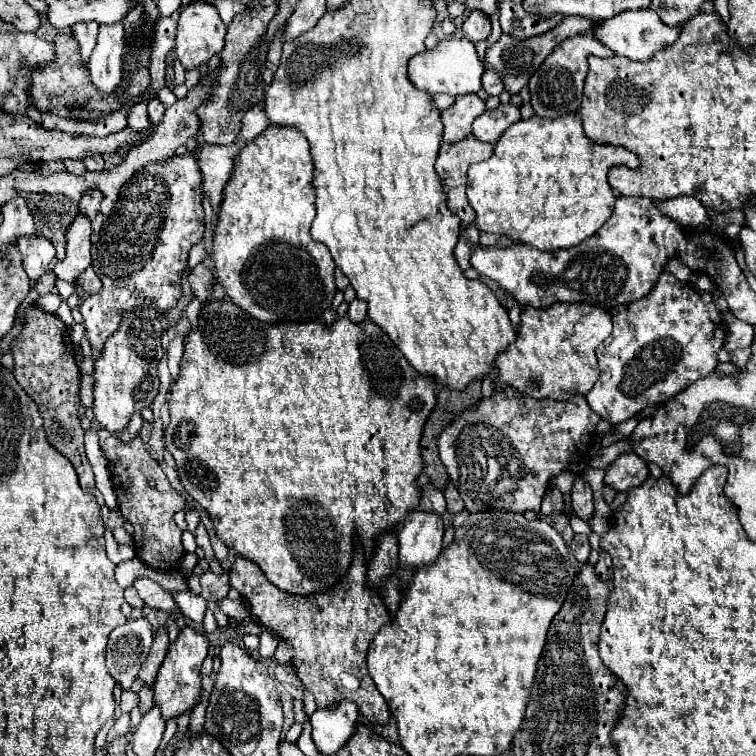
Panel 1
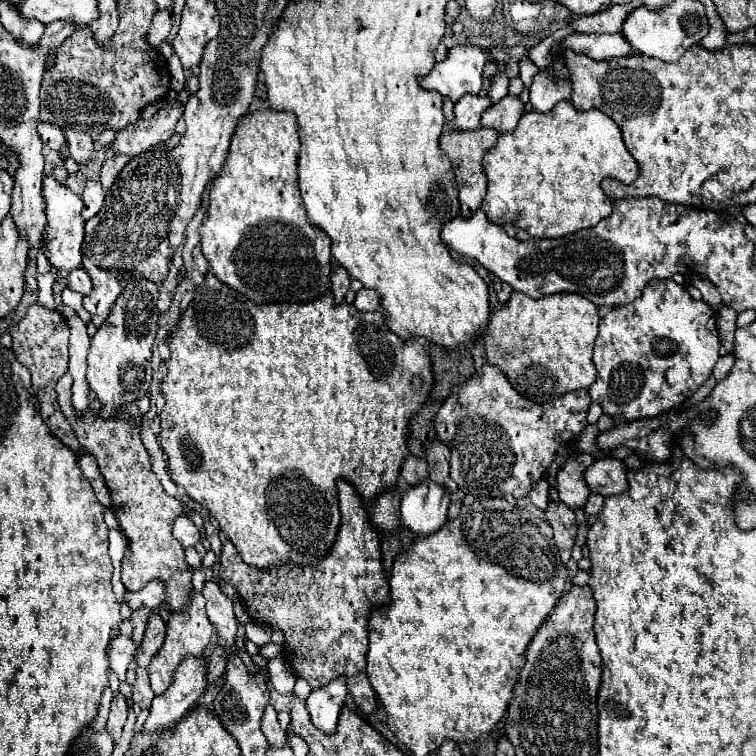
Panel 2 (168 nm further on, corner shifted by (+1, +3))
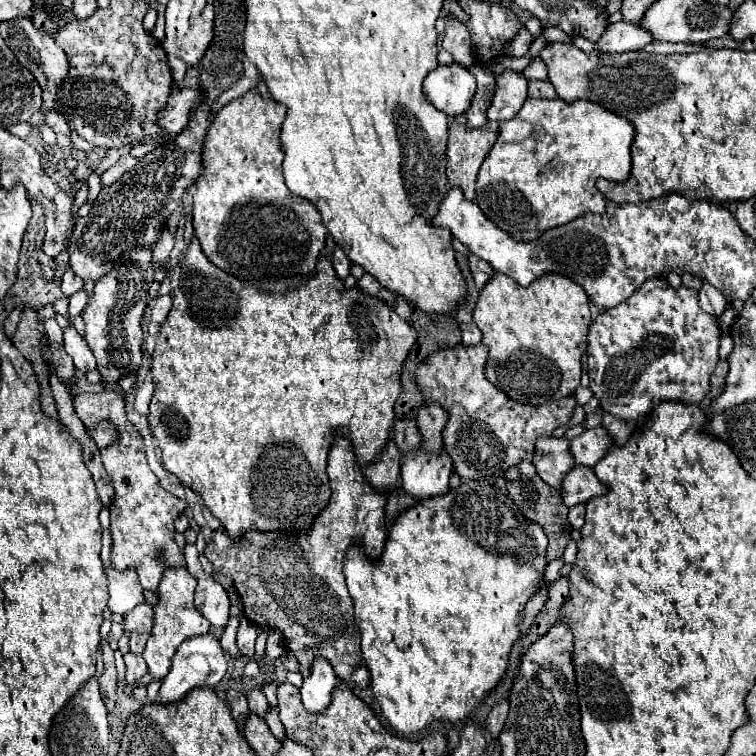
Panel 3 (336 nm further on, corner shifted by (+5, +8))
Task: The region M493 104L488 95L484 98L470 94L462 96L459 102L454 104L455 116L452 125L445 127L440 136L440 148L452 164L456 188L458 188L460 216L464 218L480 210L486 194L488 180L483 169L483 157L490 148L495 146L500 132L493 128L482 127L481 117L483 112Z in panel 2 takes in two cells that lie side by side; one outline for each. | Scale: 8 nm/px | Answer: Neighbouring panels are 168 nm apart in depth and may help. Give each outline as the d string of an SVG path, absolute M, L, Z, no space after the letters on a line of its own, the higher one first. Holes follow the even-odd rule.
M466 94L462 96L455 106L455 116L452 121L452 129L472 131L481 129L481 117L487 108L491 107L494 102L489 96L482 98L478 95Z
M451 126L445 127L441 133L440 148L451 161L456 188L458 188L460 216L464 216L464 218L471 216L482 207L488 182L483 169L483 157L490 148L495 146L499 133L493 128L481 127L479 130L463 131L452 129Z

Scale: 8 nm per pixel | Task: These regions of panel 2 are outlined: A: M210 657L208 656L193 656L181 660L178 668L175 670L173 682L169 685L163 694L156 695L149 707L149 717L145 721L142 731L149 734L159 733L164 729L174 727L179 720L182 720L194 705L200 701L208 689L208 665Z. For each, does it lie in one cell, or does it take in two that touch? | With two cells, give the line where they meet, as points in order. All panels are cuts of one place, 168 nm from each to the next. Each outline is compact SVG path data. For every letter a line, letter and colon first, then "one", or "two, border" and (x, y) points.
A: one

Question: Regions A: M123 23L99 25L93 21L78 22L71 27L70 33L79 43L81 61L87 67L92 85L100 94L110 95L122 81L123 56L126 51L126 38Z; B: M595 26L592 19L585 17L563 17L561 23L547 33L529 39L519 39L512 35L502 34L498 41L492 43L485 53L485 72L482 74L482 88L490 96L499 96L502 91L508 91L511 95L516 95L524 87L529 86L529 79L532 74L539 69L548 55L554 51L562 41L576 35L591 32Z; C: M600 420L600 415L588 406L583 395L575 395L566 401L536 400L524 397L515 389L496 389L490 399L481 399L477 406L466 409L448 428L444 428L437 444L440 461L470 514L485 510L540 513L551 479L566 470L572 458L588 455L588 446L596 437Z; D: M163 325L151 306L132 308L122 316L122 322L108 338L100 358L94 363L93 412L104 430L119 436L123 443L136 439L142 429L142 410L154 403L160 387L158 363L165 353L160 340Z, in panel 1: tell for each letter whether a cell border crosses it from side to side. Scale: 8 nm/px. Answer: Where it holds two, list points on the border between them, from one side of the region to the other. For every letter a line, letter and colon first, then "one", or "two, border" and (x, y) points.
A: two, border (99, 25), (96, 42), (89, 54), (87, 66)
B: two, border (486, 67), (491, 68), (499, 76), (504, 90)
C: one
D: one

